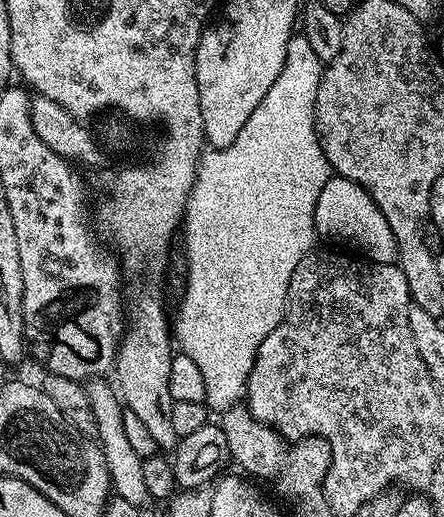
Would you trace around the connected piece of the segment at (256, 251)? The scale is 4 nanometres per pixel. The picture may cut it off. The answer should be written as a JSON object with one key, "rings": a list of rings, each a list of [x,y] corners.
{"rings":[[[292,39],[289,47],[285,47],[285,63],[281,67],[281,75],[277,75],[277,83],[273,83],[265,99],[257,103],[253,115],[249,115],[237,139],[233,139],[233,143],[229,143],[229,147],[224,149],[208,148],[199,158],[199,170],[195,176],[193,191],[187,200],[187,211],[181,226],[181,239],[183,237],[187,243],[187,282],[183,285],[183,302],[179,305],[179,315],[176,318],[174,316],[173,319],[173,337],[181,352],[189,355],[193,363],[197,363],[197,368],[205,379],[205,404],[208,410],[226,411],[244,400],[249,371],[253,371],[257,351],[261,343],[265,343],[265,335],[269,335],[269,331],[273,331],[273,327],[281,323],[283,313],[287,309],[287,292],[289,283],[293,279],[293,271],[297,271],[297,263],[301,263],[301,259],[305,259],[305,255],[316,248],[317,234],[313,211],[317,207],[317,195],[321,195],[321,187],[325,187],[325,183],[333,175],[331,164],[327,162],[323,154],[319,133],[315,130],[315,100],[324,68],[325,62],[317,59],[313,47],[309,47],[307,41]]]}

